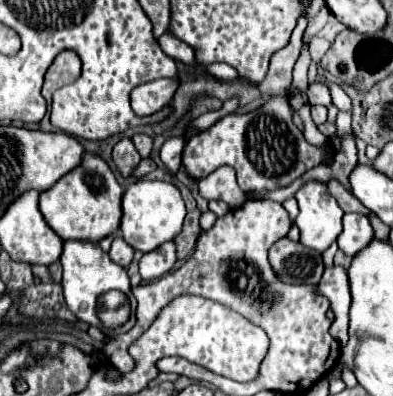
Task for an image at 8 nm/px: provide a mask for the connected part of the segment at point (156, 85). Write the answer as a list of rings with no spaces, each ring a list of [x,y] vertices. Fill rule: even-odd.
[[[155,79],[147,81],[130,93],[130,103],[133,111],[139,117],[149,116],[165,107],[175,91],[179,87],[179,81],[175,79]]]

